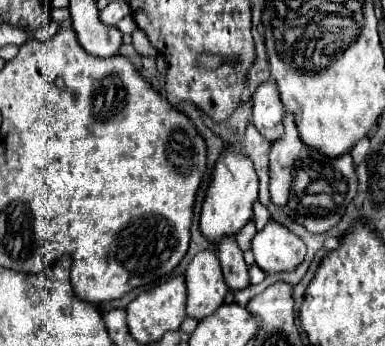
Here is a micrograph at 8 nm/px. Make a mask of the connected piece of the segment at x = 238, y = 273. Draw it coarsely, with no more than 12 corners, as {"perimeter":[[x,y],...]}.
{"perimeter":[[235,236],[217,240],[217,254],[229,288],[249,284],[247,264]]}

